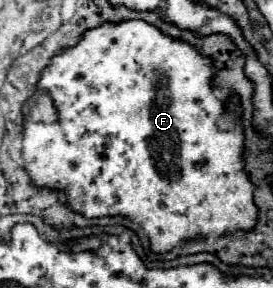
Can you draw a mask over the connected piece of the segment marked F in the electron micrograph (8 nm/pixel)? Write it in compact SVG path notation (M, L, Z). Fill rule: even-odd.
M123 21L123 23L105 23L101 27L89 29L81 41L75 47L65 49L65 53L55 55L51 65L43 71L43 77L39 81L41 89L47 89L47 93L53 97L53 103L59 111L59 119L53 125L43 123L25 123L23 129L23 159L27 165L27 171L37 187L55 187L65 193L67 203L73 211L85 215L85 217L111 217L111 215L123 215L131 221L139 223L145 235L151 241L151 249L165 253L173 247L181 245L187 239L195 237L211 237L211 235L225 235L235 229L251 231L257 221L257 207L253 203L253 191L249 177L243 171L243 129L239 125L239 117L229 117L227 105L223 99L217 99L217 91L211 87L215 67L209 57L201 57L199 51L179 39L171 39L163 35L157 27L145 23L145 21ZM219 123L229 123L227 127L219 129Z

